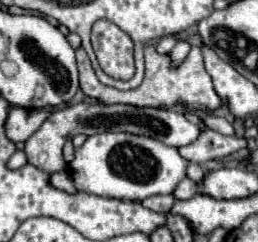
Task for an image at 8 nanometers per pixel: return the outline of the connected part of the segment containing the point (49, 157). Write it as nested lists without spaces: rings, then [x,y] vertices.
[[[72,104],[66,108],[60,108],[52,112],[46,122],[26,140],[26,158],[28,164],[46,170],[46,172],[60,172],[66,170],[64,158],[62,158],[62,146],[68,138],[76,134],[102,134],[102,132],[130,132],[130,134],[140,134],[140,136],[150,136],[156,138],[168,146],[184,146],[196,140],[200,134],[198,126],[186,120],[184,108],[173,106],[172,108],[136,108],[136,106],[126,106],[126,104]]]

